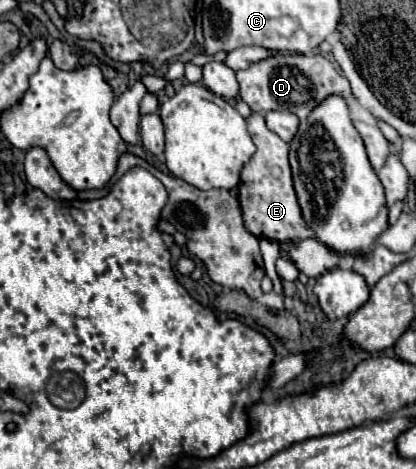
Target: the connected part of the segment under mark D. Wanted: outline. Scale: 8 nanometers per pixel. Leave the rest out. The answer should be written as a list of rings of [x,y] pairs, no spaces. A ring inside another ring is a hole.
[[[278,53],[270,61],[258,61],[250,69],[236,71],[240,85],[240,99],[248,103],[252,111],[290,111],[300,119],[306,119],[310,111],[330,95],[340,95],[346,101],[352,101],[352,89],[346,77],[338,75],[334,65],[322,55],[292,55]]]

